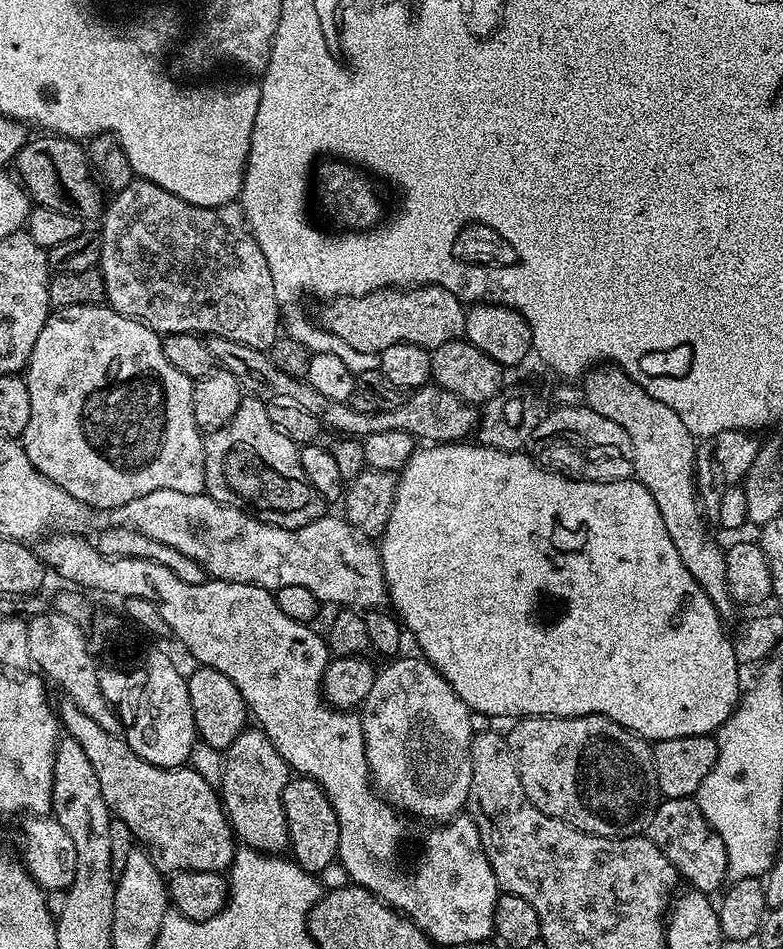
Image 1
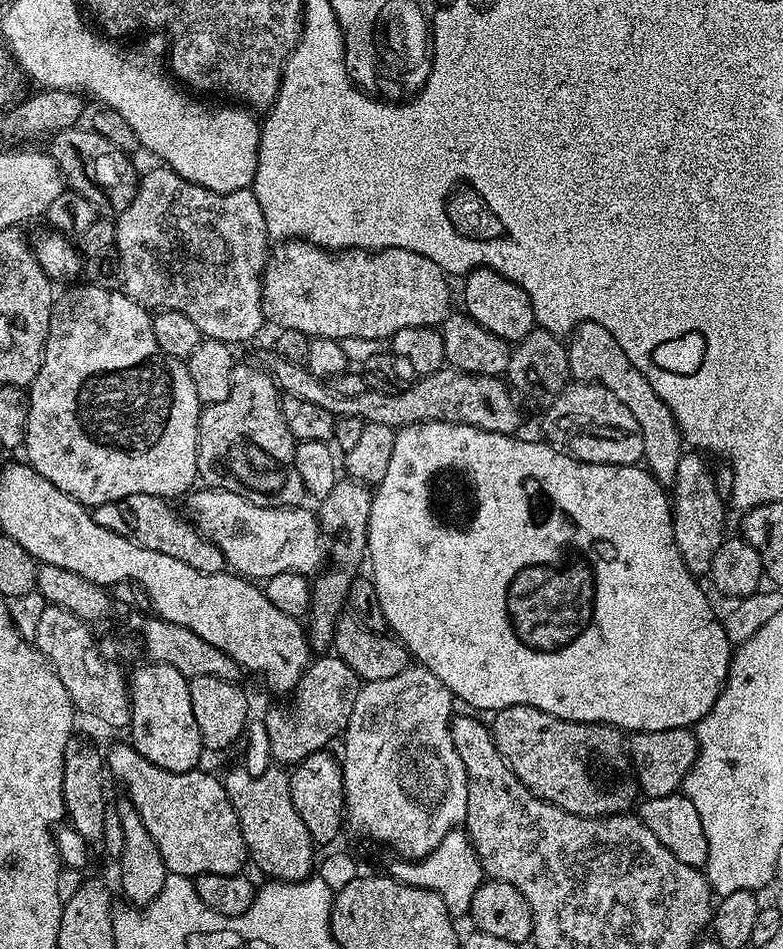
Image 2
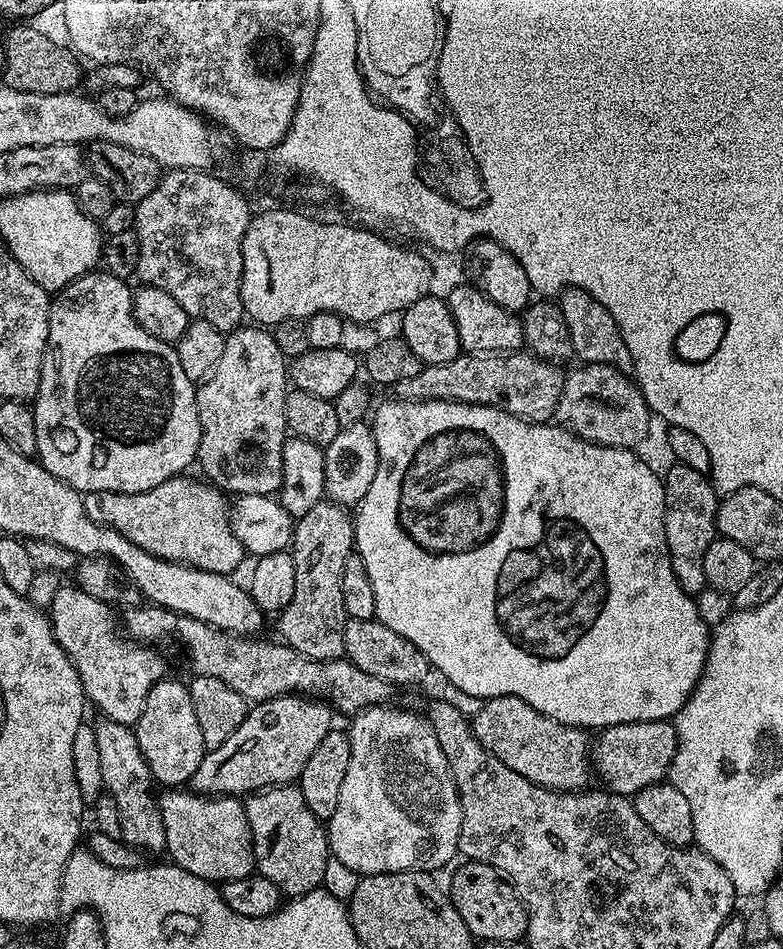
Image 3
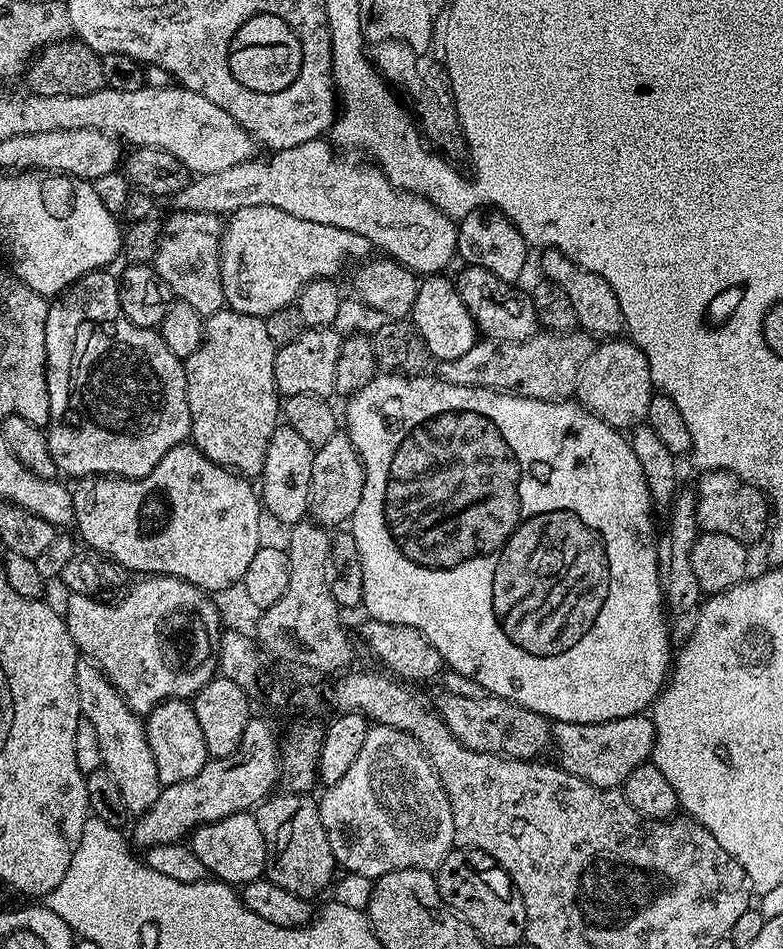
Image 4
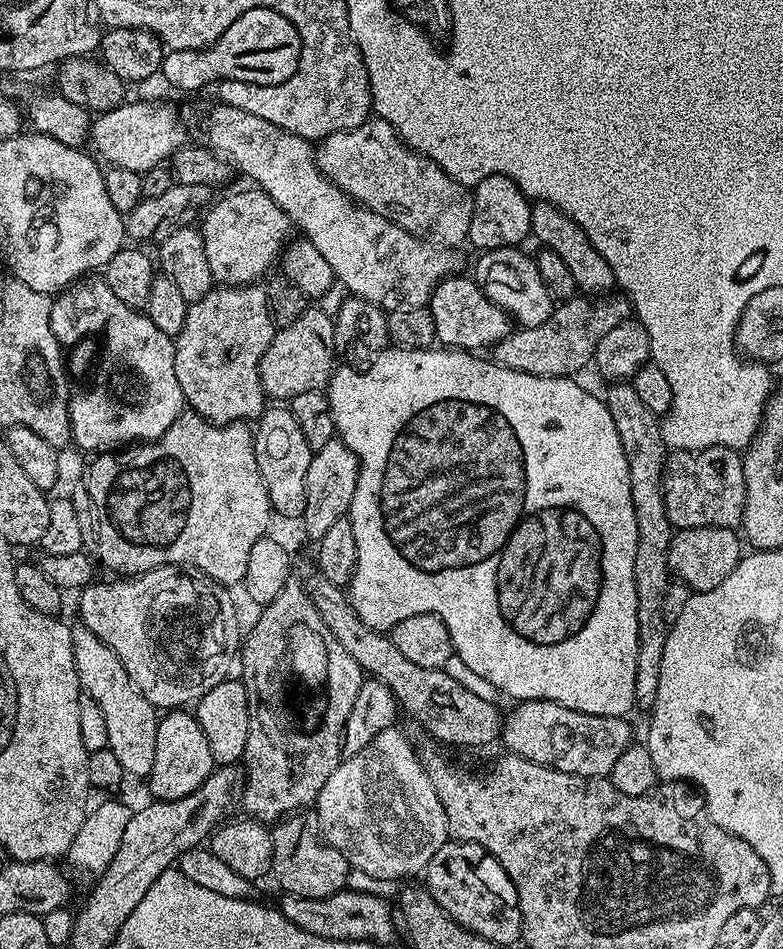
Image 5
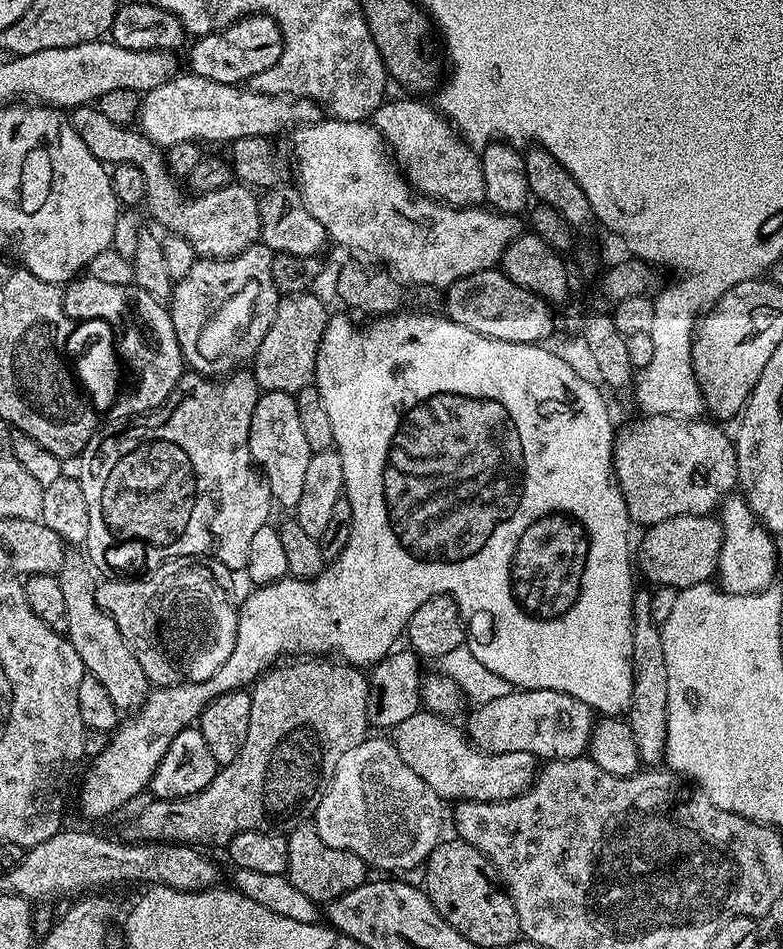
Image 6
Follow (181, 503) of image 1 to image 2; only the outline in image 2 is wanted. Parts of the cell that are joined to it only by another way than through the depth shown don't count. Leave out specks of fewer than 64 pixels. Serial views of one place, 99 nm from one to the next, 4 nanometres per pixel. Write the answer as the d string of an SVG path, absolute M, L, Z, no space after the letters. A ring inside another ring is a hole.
M221 488L201 489L187 493L187 519L209 544L222 550L225 565L233 573L263 582L274 574L321 571L320 563L326 560L326 540L315 511L307 512L304 506L267 508Z

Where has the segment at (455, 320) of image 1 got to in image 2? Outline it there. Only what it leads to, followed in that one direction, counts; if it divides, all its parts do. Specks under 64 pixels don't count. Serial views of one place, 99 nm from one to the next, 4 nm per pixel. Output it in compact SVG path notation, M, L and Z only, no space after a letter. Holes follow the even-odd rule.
M284 242L277 248L280 249L277 252L275 249L269 255L264 266L262 286L264 319L269 325L277 324L277 329L300 330L311 338L322 337L339 342L387 341L398 334L398 330L406 330L410 326L436 328L443 325L444 319L453 311L449 277L444 269L422 254L414 254L401 248L329 250L307 242Z

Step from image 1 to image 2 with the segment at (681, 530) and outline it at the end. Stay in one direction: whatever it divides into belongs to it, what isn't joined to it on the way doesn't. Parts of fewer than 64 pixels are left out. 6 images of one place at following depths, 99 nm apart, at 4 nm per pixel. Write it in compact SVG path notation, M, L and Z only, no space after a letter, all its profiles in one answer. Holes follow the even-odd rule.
M586 320L572 330L566 347L571 377L579 383L603 385L630 410L642 434L645 465L661 484L671 485L684 448L682 437L673 412L658 398L658 394L654 392L645 375L630 362L630 358L615 341L614 336L605 327L599 326L592 320Z

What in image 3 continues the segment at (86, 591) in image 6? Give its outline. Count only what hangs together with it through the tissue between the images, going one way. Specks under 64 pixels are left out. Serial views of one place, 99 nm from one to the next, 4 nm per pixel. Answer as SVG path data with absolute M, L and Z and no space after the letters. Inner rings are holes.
M101 719L95 725L98 738L98 755L102 766L104 792L114 798L118 814L122 818L120 840L141 854L161 852L166 849L166 830L162 826L160 801L157 793L152 793L154 781L152 771L136 741L136 733L129 725L113 720Z

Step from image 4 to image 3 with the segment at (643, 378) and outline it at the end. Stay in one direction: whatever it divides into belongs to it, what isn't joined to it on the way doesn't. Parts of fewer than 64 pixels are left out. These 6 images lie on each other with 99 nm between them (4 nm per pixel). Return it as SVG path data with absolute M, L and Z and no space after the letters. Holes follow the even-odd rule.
M585 363L578 367L564 377L564 389L556 407L555 419L582 440L607 448L635 449L636 444L647 438L648 427L654 421L639 384L608 364Z

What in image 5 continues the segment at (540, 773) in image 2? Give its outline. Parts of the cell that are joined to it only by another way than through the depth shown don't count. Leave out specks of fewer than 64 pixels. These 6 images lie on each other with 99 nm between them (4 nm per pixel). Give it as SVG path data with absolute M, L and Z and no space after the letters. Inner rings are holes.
M312 570L306 579L308 597L322 614L322 622L330 626L330 634L342 642L342 650L358 662L358 666L371 679L380 680L396 695L396 701L425 728L427 735L441 745L457 744L460 748L484 748L501 739L502 712L499 712L484 696L479 696L472 688L467 688L460 680L455 680L444 668L427 668L410 662L402 655L402 650L383 631L371 624L361 622L352 608L349 593L334 586L319 570Z

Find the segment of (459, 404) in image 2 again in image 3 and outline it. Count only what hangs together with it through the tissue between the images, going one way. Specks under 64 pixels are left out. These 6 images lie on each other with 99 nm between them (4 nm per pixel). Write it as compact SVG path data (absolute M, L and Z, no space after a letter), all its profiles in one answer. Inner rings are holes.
M524 350L507 354L461 354L445 364L429 364L421 367L414 378L398 382L394 386L397 397L409 400L456 400L459 404L489 404L492 408L501 408L504 412L514 414L534 424L551 421L556 414L556 407L564 389L563 371L559 372L555 363L539 356L533 356Z

